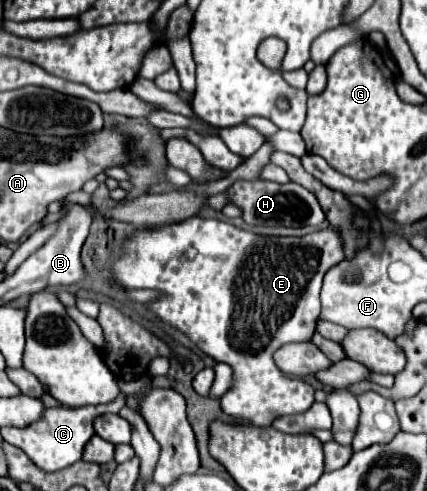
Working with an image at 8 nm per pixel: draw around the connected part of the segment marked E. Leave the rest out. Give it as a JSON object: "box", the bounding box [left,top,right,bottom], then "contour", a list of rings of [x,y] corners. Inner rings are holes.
{"box":[109,217,343,427],"contour":[[[191,217],[157,229],[133,231],[119,245],[119,255],[109,269],[127,289],[161,291],[163,297],[145,307],[167,325],[185,333],[205,355],[233,369],[233,385],[219,399],[225,415],[249,421],[255,427],[269,427],[277,417],[305,413],[313,405],[313,387],[277,369],[273,353],[287,343],[311,341],[321,311],[319,291],[323,277],[343,259],[341,237],[331,227],[309,233],[307,237],[267,237],[239,229],[227,221]]]}

